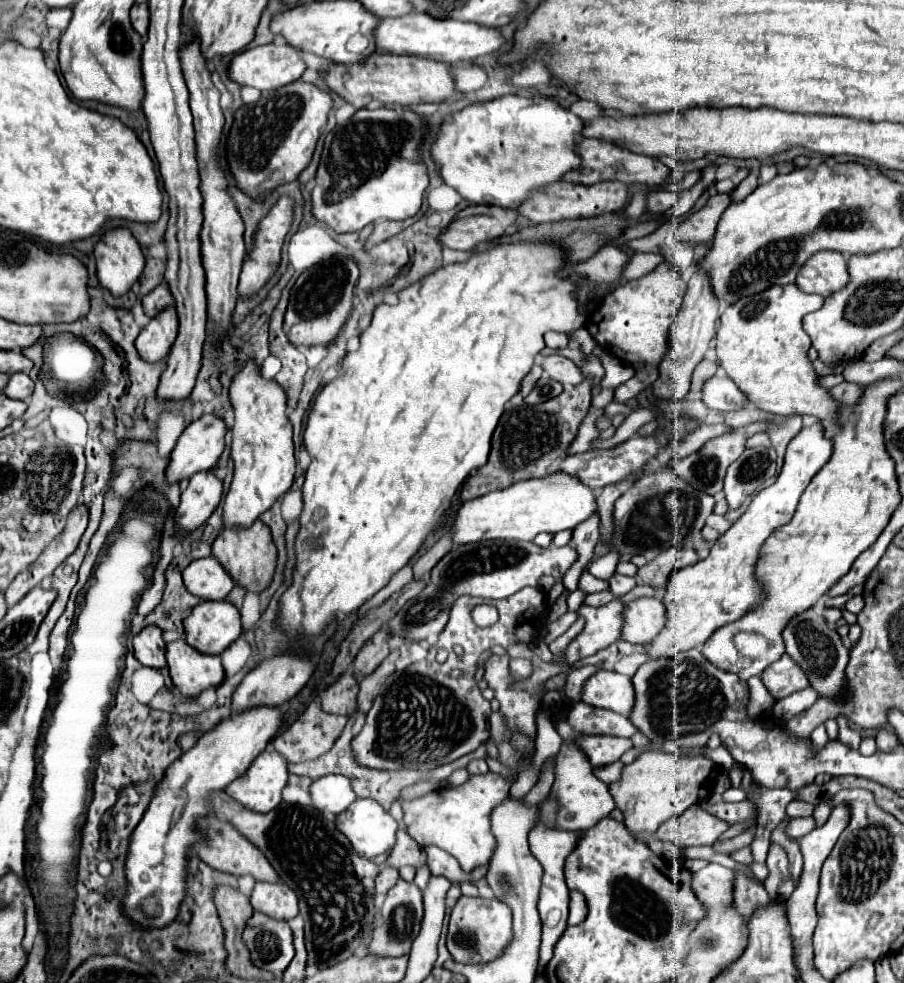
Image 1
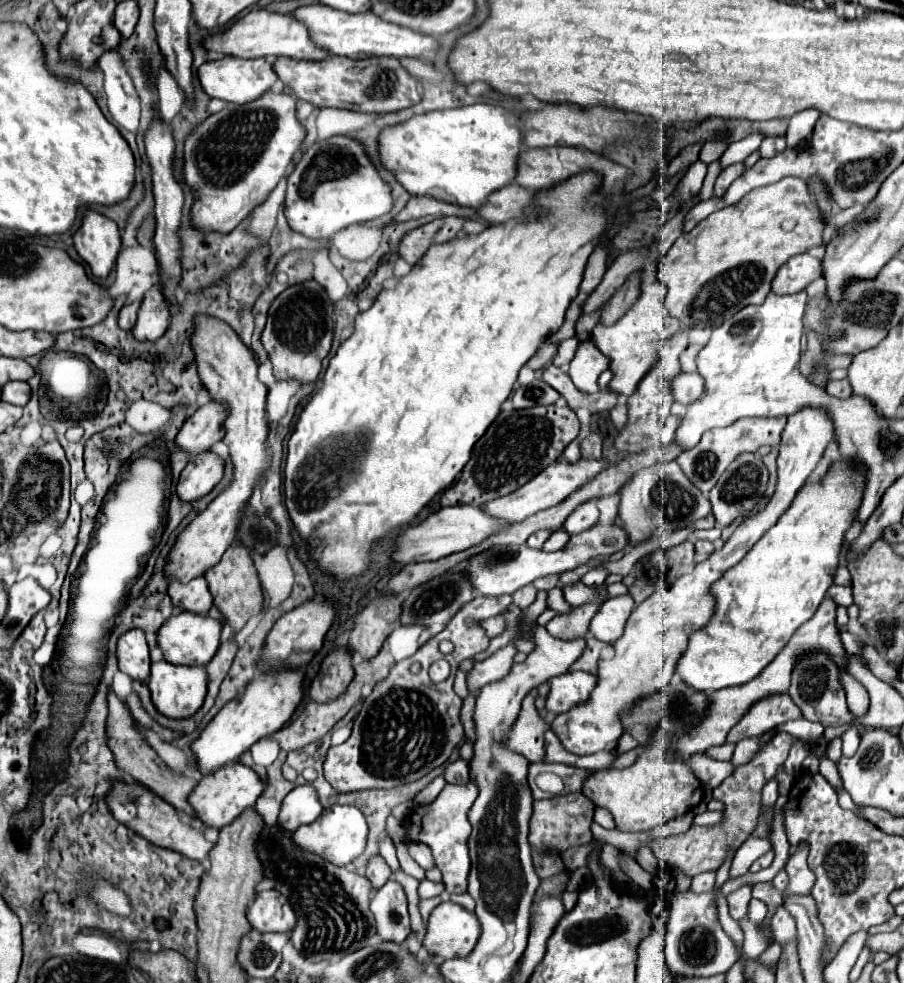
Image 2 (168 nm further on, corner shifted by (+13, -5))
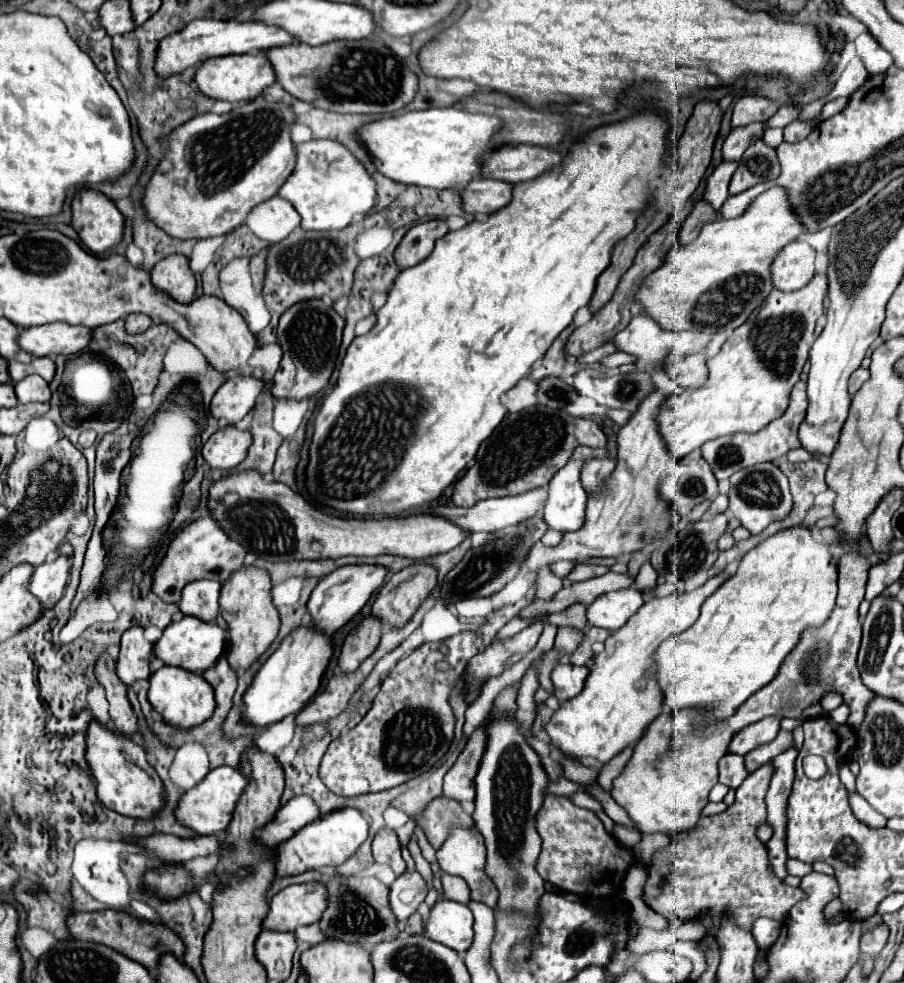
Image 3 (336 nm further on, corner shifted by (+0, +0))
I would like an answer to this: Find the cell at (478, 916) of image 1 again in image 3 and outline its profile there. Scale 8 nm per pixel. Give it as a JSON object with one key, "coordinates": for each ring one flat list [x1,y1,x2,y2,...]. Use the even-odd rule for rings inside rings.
{"coordinates":[[437,901,425,925,425,935,445,947,461,953,473,943,473,913,467,905,457,901]]}

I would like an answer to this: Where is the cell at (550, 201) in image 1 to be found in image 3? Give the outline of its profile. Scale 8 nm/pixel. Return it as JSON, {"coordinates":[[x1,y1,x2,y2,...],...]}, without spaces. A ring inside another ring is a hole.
{"coordinates":[[477,179,469,183,469,189,461,191,461,207,469,215,491,215,511,201,511,191,511,183,497,179]]}

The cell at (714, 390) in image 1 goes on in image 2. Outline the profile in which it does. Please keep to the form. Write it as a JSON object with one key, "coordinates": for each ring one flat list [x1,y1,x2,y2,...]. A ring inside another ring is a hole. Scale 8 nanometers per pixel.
{"coordinates":[[694,372,694,374,678,374,674,380,672,380,672,394,674,394,674,400,688,406,692,404,696,398,700,398,700,394,704,392,704,378]]}

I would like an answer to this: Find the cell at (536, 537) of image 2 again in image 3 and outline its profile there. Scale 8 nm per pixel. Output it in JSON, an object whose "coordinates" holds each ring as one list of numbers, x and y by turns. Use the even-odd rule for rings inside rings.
{"coordinates":[[569,461,549,481,545,521,557,531,577,531,585,523,585,489,581,485,581,461]]}

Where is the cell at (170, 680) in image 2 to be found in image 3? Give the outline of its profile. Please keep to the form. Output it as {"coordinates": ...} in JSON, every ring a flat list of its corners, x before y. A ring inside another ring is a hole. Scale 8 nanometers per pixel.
{"coordinates":[[165,665,159,671,155,671,149,677,147,699,167,725,181,727,181,729,191,729,191,727,201,725,203,721,207,721,213,715,213,709,215,709,213,687,209,687,209,683,201,675,185,671,181,667,167,667]]}

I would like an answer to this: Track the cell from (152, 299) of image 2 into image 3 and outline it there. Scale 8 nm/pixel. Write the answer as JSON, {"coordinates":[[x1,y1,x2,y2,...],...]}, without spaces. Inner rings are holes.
{"coordinates":[[169,255,151,269,151,279,157,289,167,291,175,301,189,303,195,297,197,281,189,269,185,255]]}

